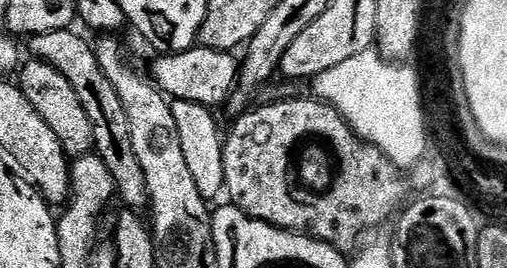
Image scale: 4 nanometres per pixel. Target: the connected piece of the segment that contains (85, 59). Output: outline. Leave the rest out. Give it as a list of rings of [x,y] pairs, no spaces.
[[[70,29],[41,33],[29,38],[28,45],[30,45],[29,56],[33,60],[43,61],[52,67],[56,67],[56,71],[60,71],[60,75],[64,75],[64,79],[68,79],[68,83],[72,83],[72,88],[76,90],[76,96],[79,97],[80,104],[83,105],[84,111],[88,115],[88,120],[92,122],[94,153],[104,163],[104,167],[108,167],[108,171],[114,180],[117,196],[120,201],[122,197],[123,203],[126,204],[123,206],[130,211],[145,210],[150,203],[150,192],[144,175],[144,167],[140,167],[140,159],[136,159],[136,151],[132,151],[132,139],[128,131],[128,111],[124,111],[124,103],[120,103],[120,95],[116,95],[112,83],[108,83],[104,71],[100,71],[100,63],[94,54],[94,45],[91,42],[86,42],[82,37],[77,37],[74,31]]]

